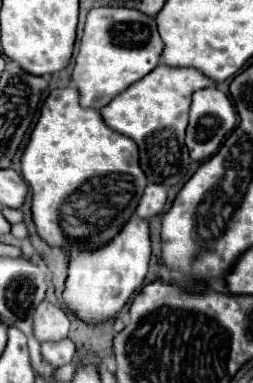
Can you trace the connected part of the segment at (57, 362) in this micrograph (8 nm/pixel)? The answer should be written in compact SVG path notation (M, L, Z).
M64 339L64 341L56 341L56 343L44 343L40 347L40 351L42 351L42 357L52 367L62 367L72 361L72 357L76 353L76 345L72 345L70 339Z

